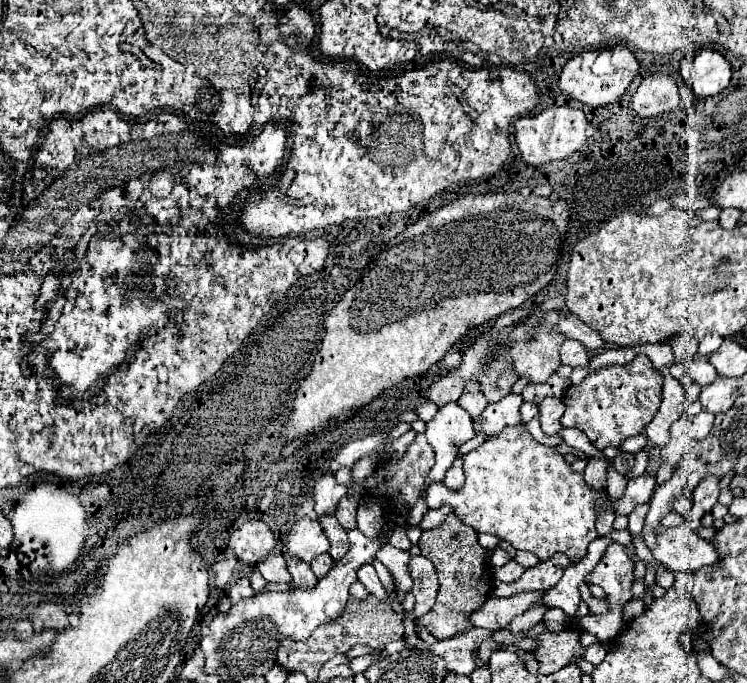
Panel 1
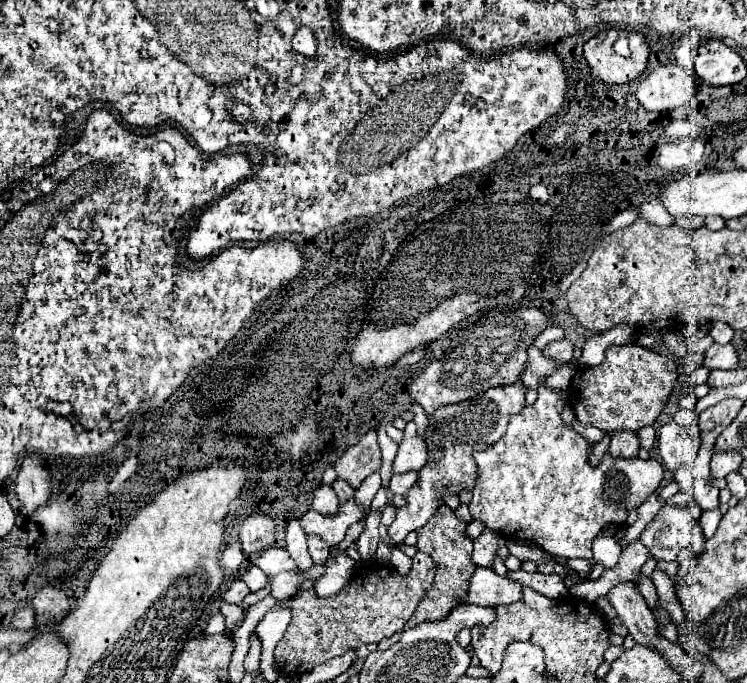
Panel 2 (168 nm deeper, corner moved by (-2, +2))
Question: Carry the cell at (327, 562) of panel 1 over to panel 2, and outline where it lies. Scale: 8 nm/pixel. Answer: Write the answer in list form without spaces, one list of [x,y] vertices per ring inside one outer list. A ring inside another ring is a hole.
[[[308,536],[308,552],[310,552],[314,564],[324,564],[330,554],[330,546],[322,538]]]

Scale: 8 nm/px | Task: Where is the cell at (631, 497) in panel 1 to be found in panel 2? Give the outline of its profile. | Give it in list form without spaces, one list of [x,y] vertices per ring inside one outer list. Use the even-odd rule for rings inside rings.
[[[542,378],[538,384],[538,400],[532,406],[526,406],[518,416],[510,418],[506,434],[492,448],[474,454],[480,478],[470,502],[470,514],[484,522],[486,528],[510,538],[532,542],[554,556],[588,560],[592,558],[592,540],[596,534],[608,524],[622,526],[628,510],[638,508],[658,488],[664,478],[664,470],[652,458],[616,458],[610,454],[604,454],[598,466],[590,466],[588,456],[592,446],[562,420],[564,408],[564,390],[550,390],[546,386],[546,378]]]

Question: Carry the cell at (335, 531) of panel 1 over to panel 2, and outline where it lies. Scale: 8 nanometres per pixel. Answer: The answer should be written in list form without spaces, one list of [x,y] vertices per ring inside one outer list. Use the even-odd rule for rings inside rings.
[[[322,484],[314,490],[314,500],[312,500],[314,510],[320,510],[322,514],[336,514],[338,506],[340,506],[340,502],[338,502],[336,492],[332,490],[332,486]]]

